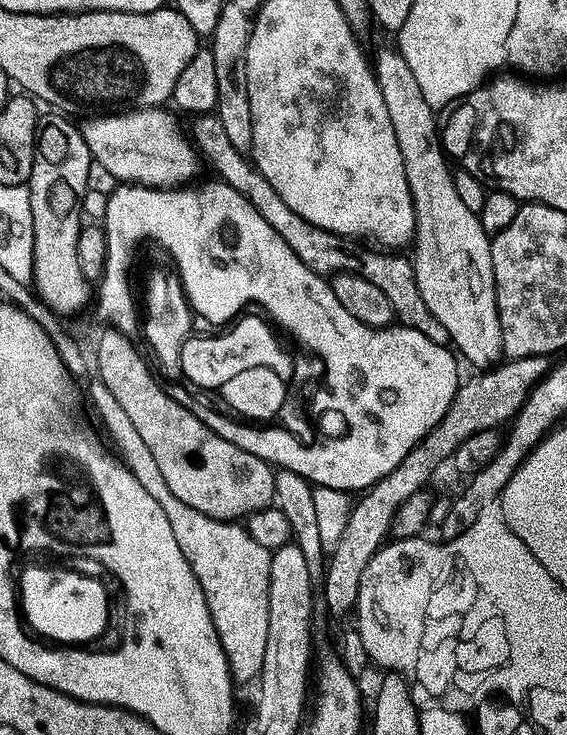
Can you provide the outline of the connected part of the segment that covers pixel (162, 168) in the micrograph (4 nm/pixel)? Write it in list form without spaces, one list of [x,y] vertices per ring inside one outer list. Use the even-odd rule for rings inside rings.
[[[164,108],[124,110],[119,114],[100,114],[97,120],[83,125],[86,146],[93,161],[122,184],[174,190],[185,187],[198,174],[200,156],[180,124]]]

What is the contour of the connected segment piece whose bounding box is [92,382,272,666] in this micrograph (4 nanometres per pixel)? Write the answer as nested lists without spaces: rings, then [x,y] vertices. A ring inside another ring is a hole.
[[[99,382],[93,383],[92,402],[97,412],[104,419],[108,432],[117,446],[124,453],[123,459],[128,469],[136,475],[138,482],[146,486],[148,493],[166,510],[166,518],[170,518],[170,526],[174,526],[174,534],[182,552],[190,562],[198,582],[208,599],[210,614],[214,618],[214,626],[220,635],[220,641],[228,652],[228,660],[234,666],[253,664],[259,666],[266,658],[266,646],[270,634],[270,566],[272,553],[267,552],[248,533],[247,527],[236,522],[215,520],[206,514],[198,514],[186,502],[178,502],[166,486],[166,478],[162,478],[162,470],[158,470],[158,462],[154,462],[154,454],[150,454],[150,446],[142,442],[138,429],[130,422],[126,410]]]

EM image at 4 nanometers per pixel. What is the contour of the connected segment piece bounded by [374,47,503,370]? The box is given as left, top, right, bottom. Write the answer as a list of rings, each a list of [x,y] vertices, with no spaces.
[[[395,47],[382,49],[376,60],[374,56],[374,73],[382,98],[386,98],[386,110],[390,110],[390,122],[394,122],[394,134],[398,134],[398,146],[405,158],[406,177],[416,208],[414,267],[422,299],[433,321],[448,331],[455,351],[465,361],[477,364],[477,369],[491,369],[501,359],[503,346],[492,257],[493,237],[458,194],[454,168],[448,165],[448,156],[440,141],[437,113],[430,102],[426,102],[426,94],[422,94],[414,70],[406,66],[404,55]]]

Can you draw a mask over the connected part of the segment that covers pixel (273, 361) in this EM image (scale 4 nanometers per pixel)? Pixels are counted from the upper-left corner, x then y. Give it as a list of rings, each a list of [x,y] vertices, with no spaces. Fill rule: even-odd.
[[[247,320],[242,325],[234,324],[229,330],[231,331],[222,336],[203,334],[199,341],[188,344],[184,354],[185,371],[197,383],[205,384],[205,387],[216,387],[218,384],[230,382],[246,370],[254,370],[256,364],[268,364],[269,367],[276,368],[280,376],[291,376],[296,369],[295,357],[288,353],[280,337],[265,327],[265,324],[260,324],[260,321]]]

